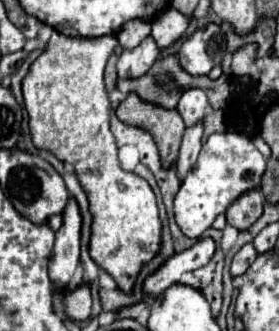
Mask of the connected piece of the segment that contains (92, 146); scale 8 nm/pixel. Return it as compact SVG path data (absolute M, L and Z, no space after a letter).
M53 31L47 49L31 63L29 73L25 75L21 87L25 97L25 107L29 113L29 129L33 137L33 145L37 149L45 149L53 153L63 163L69 163L75 169L75 175L89 199L89 213L93 217L91 223L91 241L89 241L89 255L91 259L103 267L123 291L131 291L133 283L139 275L139 269L145 261L153 259L161 245L161 221L155 203L155 195L149 183L135 173L127 173L121 169L117 159L117 145L115 137L109 131L109 115L111 103L105 91L103 71L105 65L117 47L117 35L103 35L103 37L65 37Z

